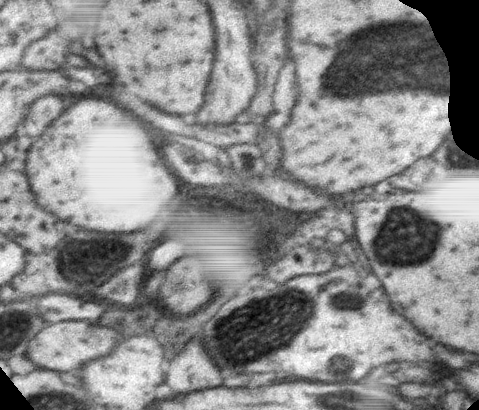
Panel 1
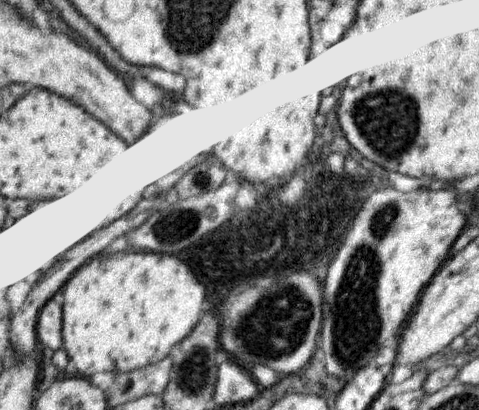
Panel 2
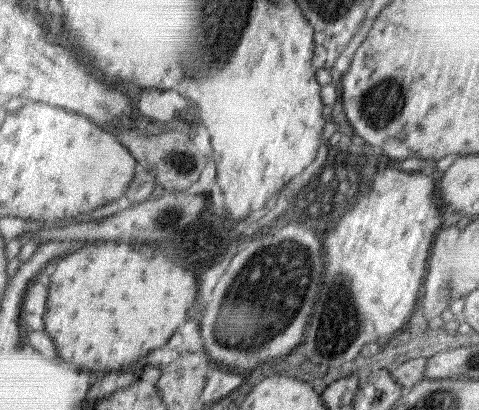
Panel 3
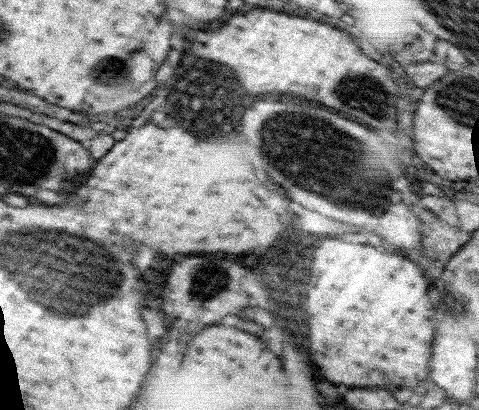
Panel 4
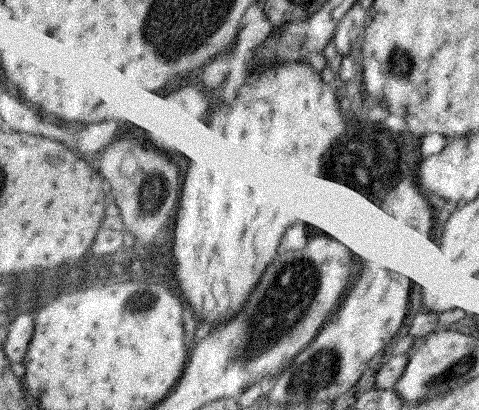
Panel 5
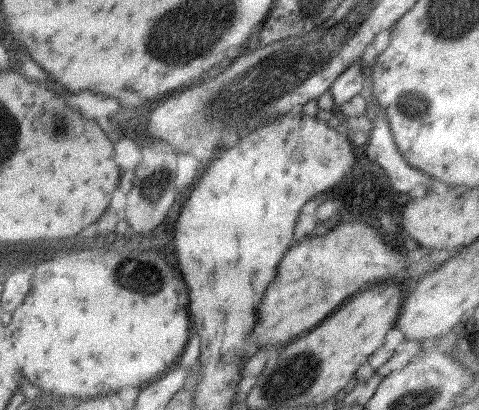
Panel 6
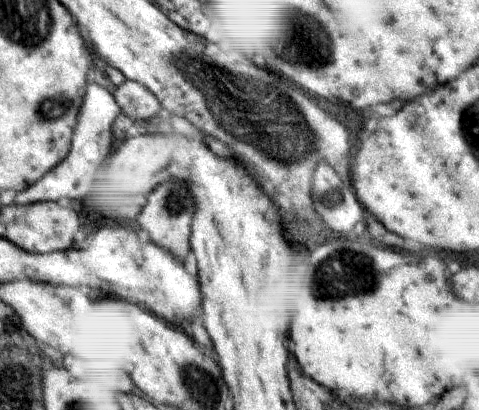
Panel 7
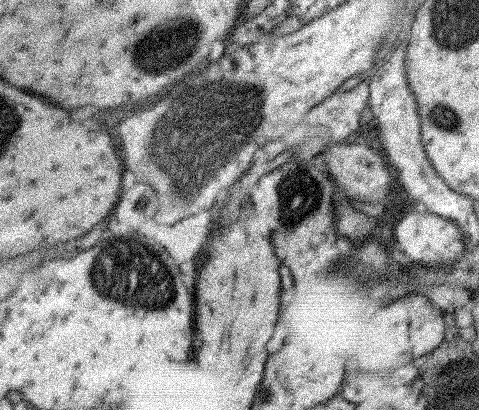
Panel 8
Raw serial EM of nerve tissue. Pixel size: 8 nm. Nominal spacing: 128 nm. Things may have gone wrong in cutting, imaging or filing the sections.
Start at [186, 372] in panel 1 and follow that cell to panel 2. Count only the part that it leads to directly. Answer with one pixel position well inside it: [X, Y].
[356, 400]

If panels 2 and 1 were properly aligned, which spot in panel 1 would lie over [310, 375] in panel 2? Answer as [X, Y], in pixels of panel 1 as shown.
[163, 339]

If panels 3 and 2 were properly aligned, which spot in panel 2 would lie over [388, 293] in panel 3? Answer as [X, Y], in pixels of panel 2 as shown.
[398, 312]

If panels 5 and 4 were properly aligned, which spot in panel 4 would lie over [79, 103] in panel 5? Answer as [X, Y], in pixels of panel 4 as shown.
[135, 366]

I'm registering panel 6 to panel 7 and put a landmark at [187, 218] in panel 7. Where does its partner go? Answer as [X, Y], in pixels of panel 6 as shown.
[291, 218]

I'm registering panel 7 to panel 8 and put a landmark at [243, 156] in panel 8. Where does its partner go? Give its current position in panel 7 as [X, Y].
[235, 156]

